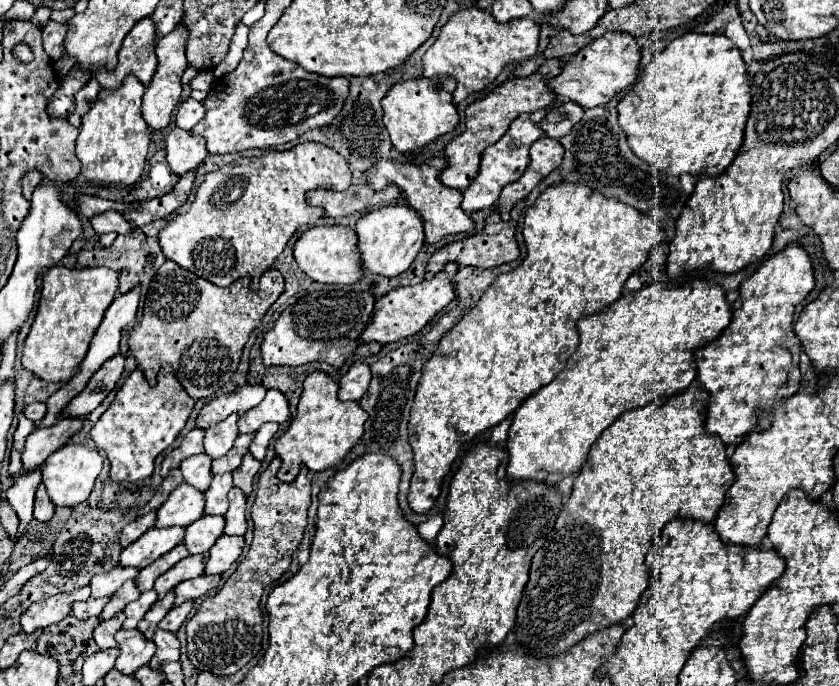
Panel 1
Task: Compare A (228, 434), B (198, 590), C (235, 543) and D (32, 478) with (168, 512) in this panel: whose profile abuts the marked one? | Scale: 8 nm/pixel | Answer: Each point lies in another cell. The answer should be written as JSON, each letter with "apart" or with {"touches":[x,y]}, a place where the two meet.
{"A":"apart","B":"apart","C":"apart","D":"apart"}

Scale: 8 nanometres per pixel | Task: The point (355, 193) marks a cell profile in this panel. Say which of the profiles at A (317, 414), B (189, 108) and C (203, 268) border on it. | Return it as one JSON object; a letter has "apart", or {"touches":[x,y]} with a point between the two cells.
{"A":"apart","B":"apart","C":{"touches":[325,188]}}

